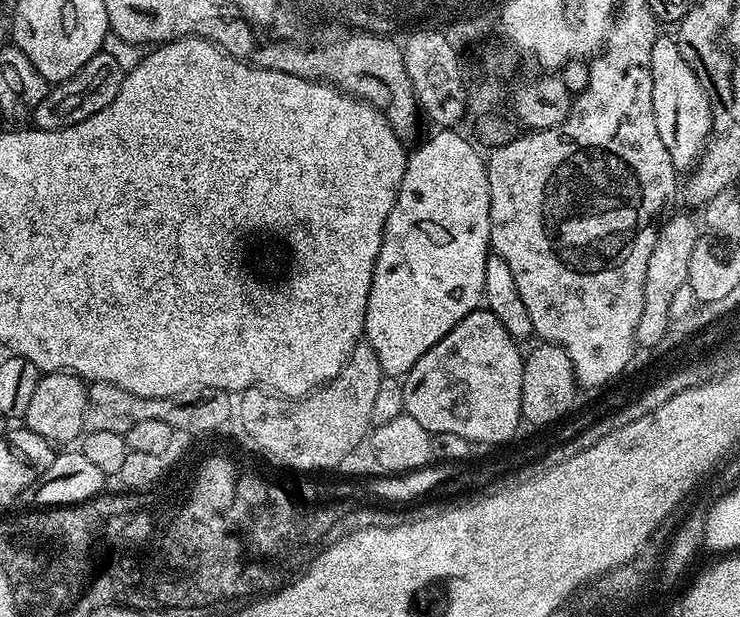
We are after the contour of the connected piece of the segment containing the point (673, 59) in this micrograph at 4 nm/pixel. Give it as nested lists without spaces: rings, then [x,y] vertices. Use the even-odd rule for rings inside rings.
[[[657,35],[654,50],[650,50],[650,74],[654,78],[654,122],[658,122],[658,134],[666,150],[670,150],[672,165],[677,170],[688,170],[700,159],[704,141],[712,128],[712,111],[702,90],[702,82],[686,66],[686,58],[678,50],[671,35]]]

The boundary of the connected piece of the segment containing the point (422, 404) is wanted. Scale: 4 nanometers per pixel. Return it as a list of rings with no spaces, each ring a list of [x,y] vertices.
[[[477,310],[466,314],[450,334],[446,334],[403,377],[404,410],[414,422],[419,422],[430,433],[462,434],[473,445],[504,444],[522,424],[522,378],[525,357],[521,345],[498,322],[490,311]]]

